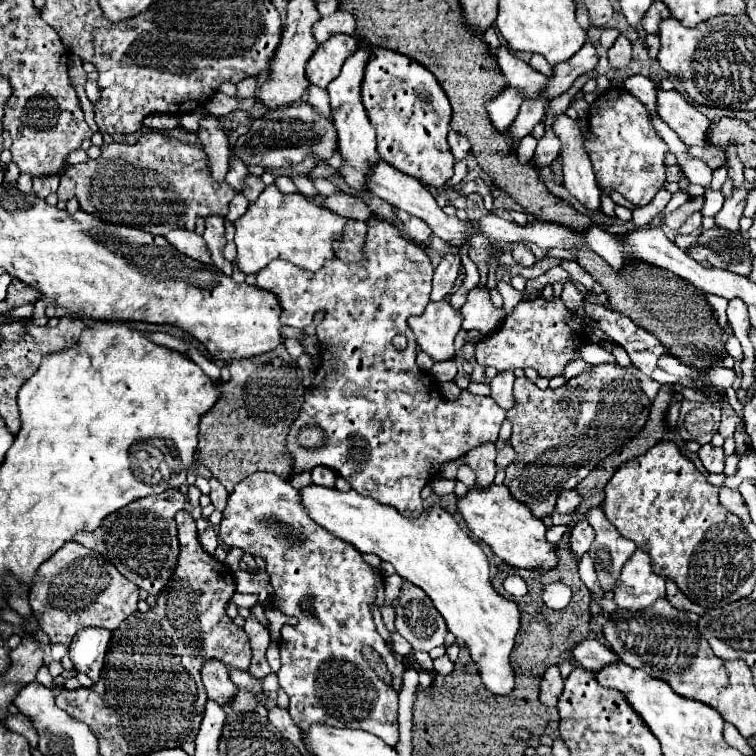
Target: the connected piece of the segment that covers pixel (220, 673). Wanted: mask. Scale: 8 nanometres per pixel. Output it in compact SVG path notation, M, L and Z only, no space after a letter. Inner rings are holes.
M207 660L201 666L201 680L211 700L219 704L227 704L235 696L235 684L229 680L225 664L219 660Z

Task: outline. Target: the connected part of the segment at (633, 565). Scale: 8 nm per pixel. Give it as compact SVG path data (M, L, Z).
M637 548L617 580L615 604L625 610L641 610L651 608L661 598L665 598L665 578L651 570L649 554Z

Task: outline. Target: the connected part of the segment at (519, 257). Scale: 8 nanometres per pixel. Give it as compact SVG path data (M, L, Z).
M513 244L511 246L511 254L513 254L513 258L521 264L521 266L535 266L535 254L527 248L527 246L523 246L523 244Z

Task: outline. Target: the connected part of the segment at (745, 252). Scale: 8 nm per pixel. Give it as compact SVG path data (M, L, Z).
M717 226L699 236L691 250L691 258L741 276L751 274L751 250L747 240L741 234L731 234Z

